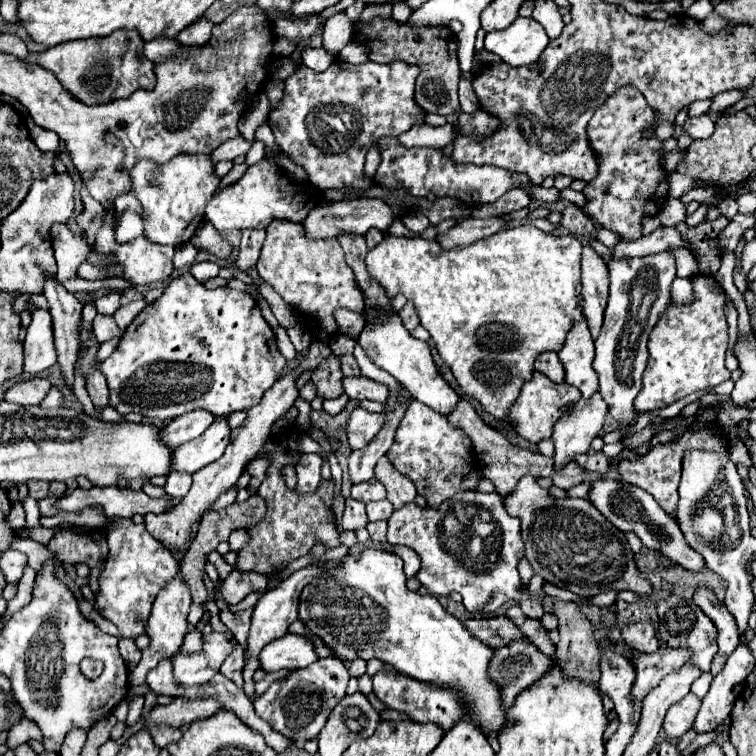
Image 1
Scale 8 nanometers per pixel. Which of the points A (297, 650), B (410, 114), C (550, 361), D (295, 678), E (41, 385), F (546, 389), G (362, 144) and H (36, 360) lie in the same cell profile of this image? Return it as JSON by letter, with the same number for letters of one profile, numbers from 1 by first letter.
{"A":1,"B":2,"C":3,"D":4,"E":5,"F":6,"G":2,"H":7}

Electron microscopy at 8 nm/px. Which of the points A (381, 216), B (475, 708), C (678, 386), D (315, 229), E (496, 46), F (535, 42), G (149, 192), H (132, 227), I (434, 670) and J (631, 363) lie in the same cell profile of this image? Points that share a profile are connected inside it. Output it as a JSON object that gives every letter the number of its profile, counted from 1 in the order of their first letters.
{"A":1,"B":2,"C":3,"D":1,"E":4,"F":4,"G":5,"H":6,"I":2,"J":7}

